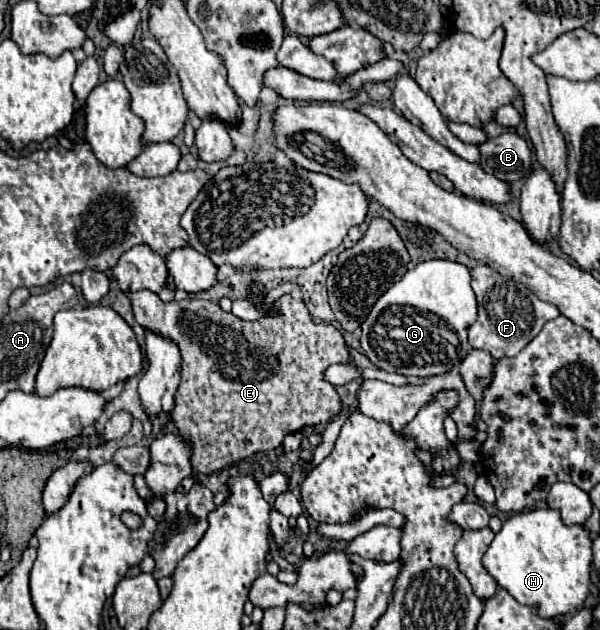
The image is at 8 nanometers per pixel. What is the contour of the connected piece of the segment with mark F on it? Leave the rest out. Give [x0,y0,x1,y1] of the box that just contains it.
[469,263,561,359]

